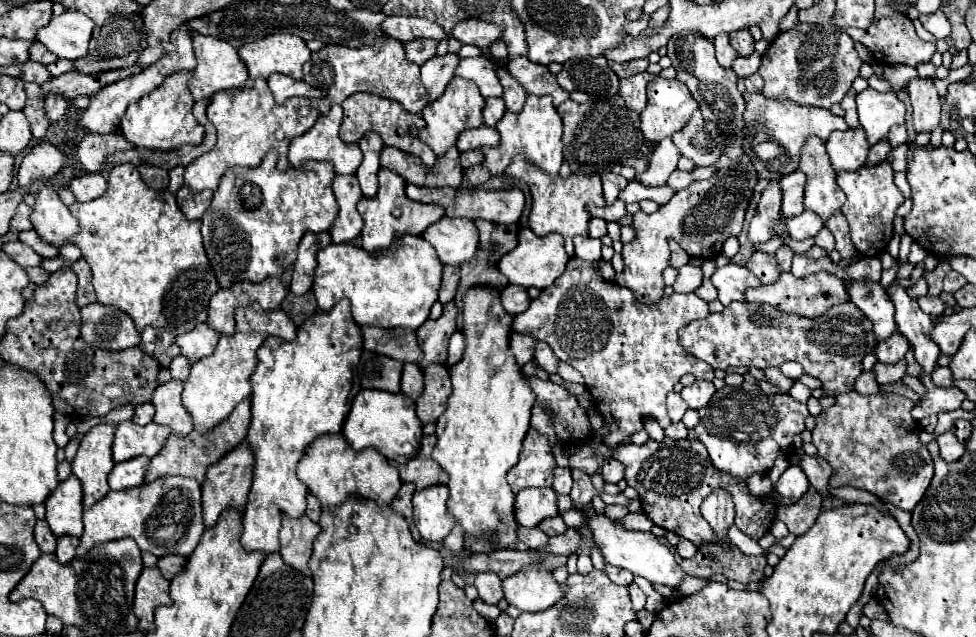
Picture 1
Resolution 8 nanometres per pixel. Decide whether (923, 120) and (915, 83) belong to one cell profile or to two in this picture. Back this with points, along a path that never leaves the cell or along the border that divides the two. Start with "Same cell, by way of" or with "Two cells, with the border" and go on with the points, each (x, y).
Same cell, by way of (925, 119)

